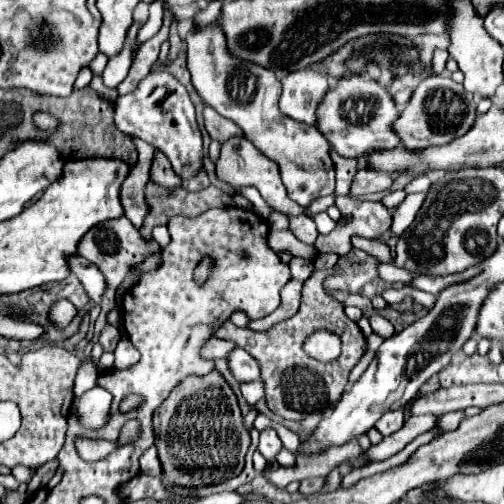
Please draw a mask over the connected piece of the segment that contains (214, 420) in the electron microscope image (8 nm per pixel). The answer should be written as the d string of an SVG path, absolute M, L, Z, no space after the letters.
M216 371L206 377L188 377L154 413L156 449L164 479L178 487L218 485L244 469L250 435L244 427L236 395Z

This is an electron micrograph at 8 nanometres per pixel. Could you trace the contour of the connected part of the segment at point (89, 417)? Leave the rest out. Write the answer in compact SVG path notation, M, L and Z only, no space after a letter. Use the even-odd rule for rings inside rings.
M94 387L74 399L74 411L84 429L100 429L110 417L110 393Z

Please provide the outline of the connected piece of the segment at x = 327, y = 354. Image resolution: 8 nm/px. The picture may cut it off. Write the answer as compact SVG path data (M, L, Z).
M320 329L312 335L308 335L308 339L304 341L306 355L320 363L336 361L340 357L340 349L342 349L340 337L328 329Z

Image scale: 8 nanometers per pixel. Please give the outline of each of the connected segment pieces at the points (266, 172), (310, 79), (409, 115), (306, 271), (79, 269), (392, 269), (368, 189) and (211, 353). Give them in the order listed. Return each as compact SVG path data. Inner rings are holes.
M230 139L222 145L220 157L216 161L216 177L218 177L218 181L230 185L234 193L240 187L256 187L260 191L260 195L268 201L268 205L274 207L276 211L284 213L284 215L286 213L290 213L290 215L302 215L304 213L304 207L300 207L288 199L288 193L286 193L282 179L280 179L278 165L272 159L268 159L264 153L260 153L248 139Z
M312 69L294 71L282 79L282 87L280 113L294 121L316 125L316 105L320 105L320 99L330 89L326 75Z
M432 75L420 81L414 89L408 107L398 115L392 125L406 149L424 149L428 145L444 145L462 137L476 119L476 103L470 93L448 75Z
M292 257L288 265L290 265L292 279L296 279L296 281L306 281L310 277L310 273L314 271L314 263L308 259L302 259L302 257Z
M70 257L70 269L82 281L88 297L100 305L102 295L106 291L106 281L104 281L104 275L100 273L100 269L96 265L92 265L90 261L84 261L84 257Z
M378 263L378 275L380 275L384 281L388 281L388 283L400 281L400 283L404 283L404 285L408 285L408 281L412 279L412 273L408 273L406 269L398 269L398 267L392 265L392 263Z
M362 165L362 169L358 169L352 179L350 195L360 197L366 193L380 193L380 191L386 191L390 185L392 185L392 177L388 173L376 173Z
M210 337L202 347L202 357L204 359L222 359L222 357L228 357L228 353L232 353L234 347L236 345L230 343L230 341L222 341L222 339Z

